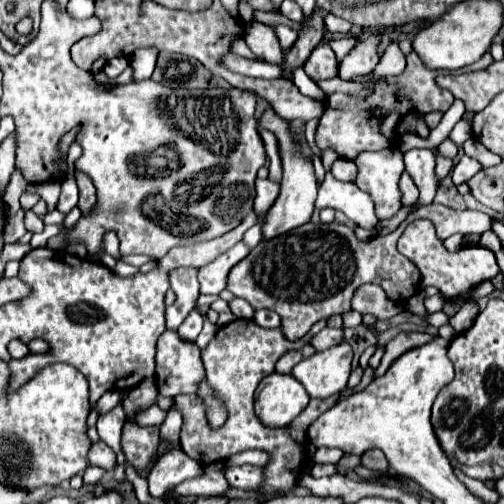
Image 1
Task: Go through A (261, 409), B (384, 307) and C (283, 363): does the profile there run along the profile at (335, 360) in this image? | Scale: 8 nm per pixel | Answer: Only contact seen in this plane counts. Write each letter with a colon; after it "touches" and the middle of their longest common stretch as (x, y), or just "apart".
A: touches (301, 384)
B: apart
C: touches (302, 360)

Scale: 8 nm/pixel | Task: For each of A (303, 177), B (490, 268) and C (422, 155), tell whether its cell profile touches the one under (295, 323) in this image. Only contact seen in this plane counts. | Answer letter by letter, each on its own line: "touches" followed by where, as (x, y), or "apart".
A: touches (286, 232)
B: touches (405, 255)
C: touches (423, 206)

